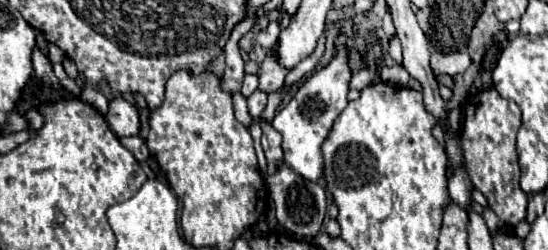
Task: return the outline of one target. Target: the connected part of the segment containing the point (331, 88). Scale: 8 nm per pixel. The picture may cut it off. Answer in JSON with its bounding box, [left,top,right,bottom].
[272,31,352,181]

